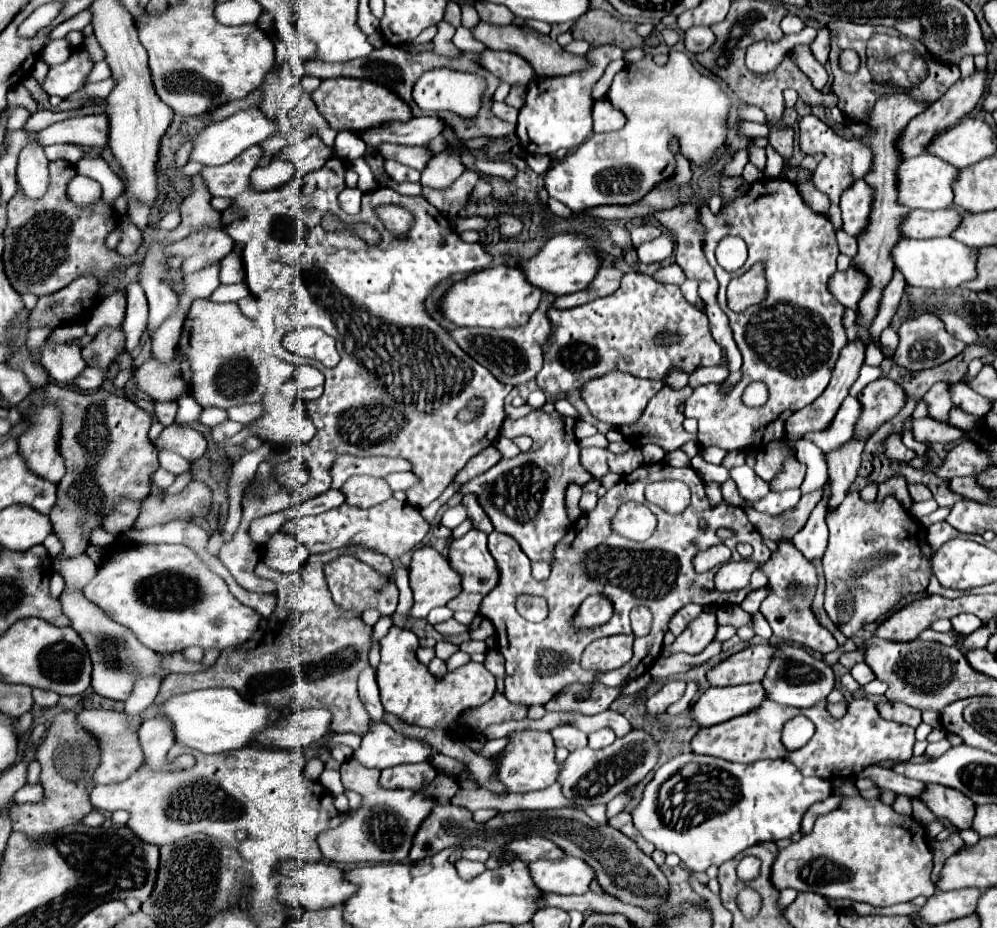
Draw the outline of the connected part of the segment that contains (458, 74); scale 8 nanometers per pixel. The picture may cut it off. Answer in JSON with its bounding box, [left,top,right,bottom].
[412,67,486,121]

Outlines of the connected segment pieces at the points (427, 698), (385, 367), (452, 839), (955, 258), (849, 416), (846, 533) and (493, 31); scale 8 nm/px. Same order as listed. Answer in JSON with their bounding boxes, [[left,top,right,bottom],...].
[[376,627,494,729],[202,145,512,593],[408,805,668,911],[890,237,976,289],[802,397,860,453],[822,489,934,637],[472,21,590,77]]

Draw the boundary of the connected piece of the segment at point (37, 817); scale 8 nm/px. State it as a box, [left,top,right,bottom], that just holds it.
[10,711,100,841]

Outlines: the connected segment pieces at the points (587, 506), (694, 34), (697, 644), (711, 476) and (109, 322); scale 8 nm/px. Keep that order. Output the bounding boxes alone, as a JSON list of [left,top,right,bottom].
[[579,492,598,512],[684,27,714,55],[660,613,718,658],[691,455,730,483],[86,291,126,337]]

